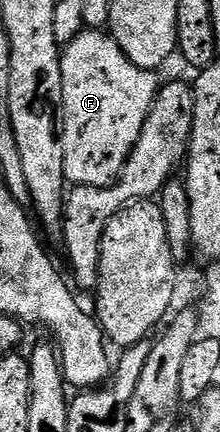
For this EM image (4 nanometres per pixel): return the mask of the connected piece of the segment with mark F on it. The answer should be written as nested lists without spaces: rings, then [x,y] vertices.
[[[86,30],[61,53],[63,102],[61,141],[65,179],[70,185],[102,189],[115,183],[123,170],[143,122],[157,97],[158,73],[141,69],[105,30]]]

